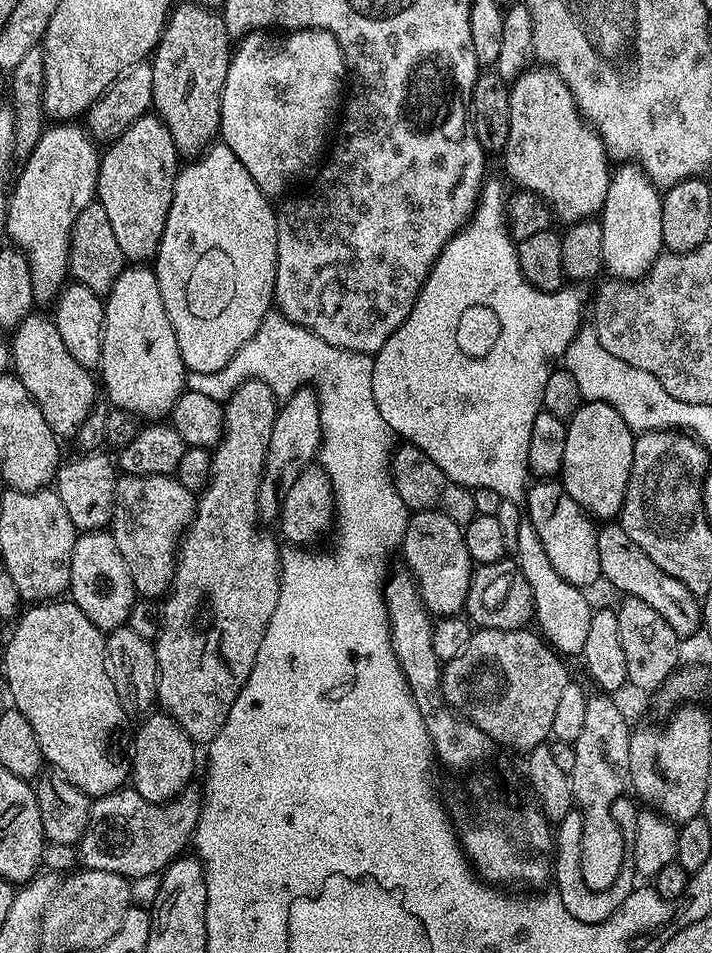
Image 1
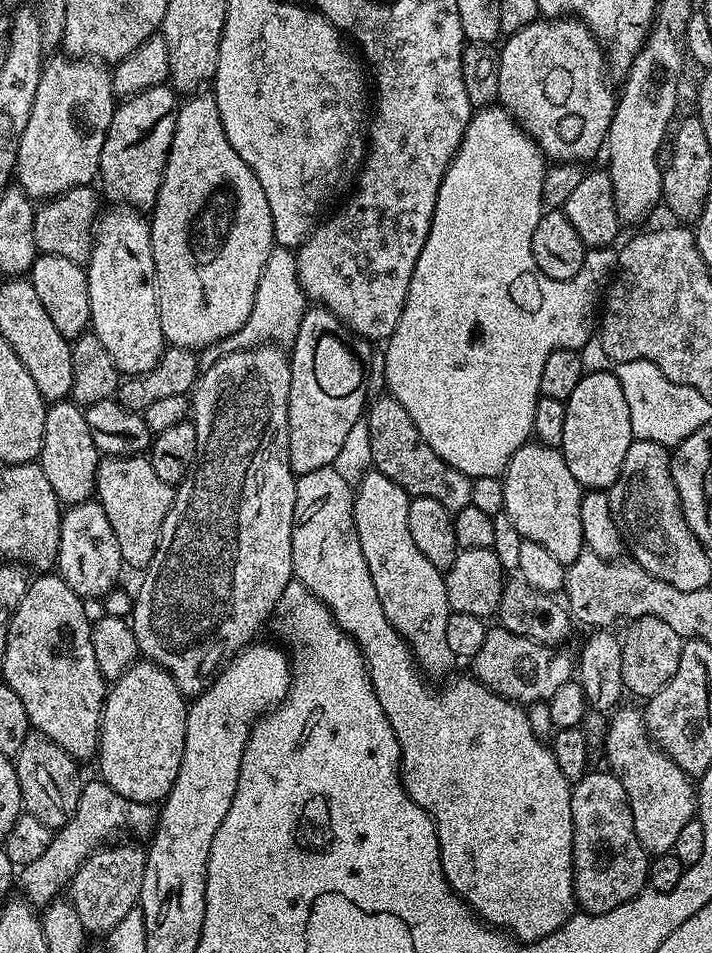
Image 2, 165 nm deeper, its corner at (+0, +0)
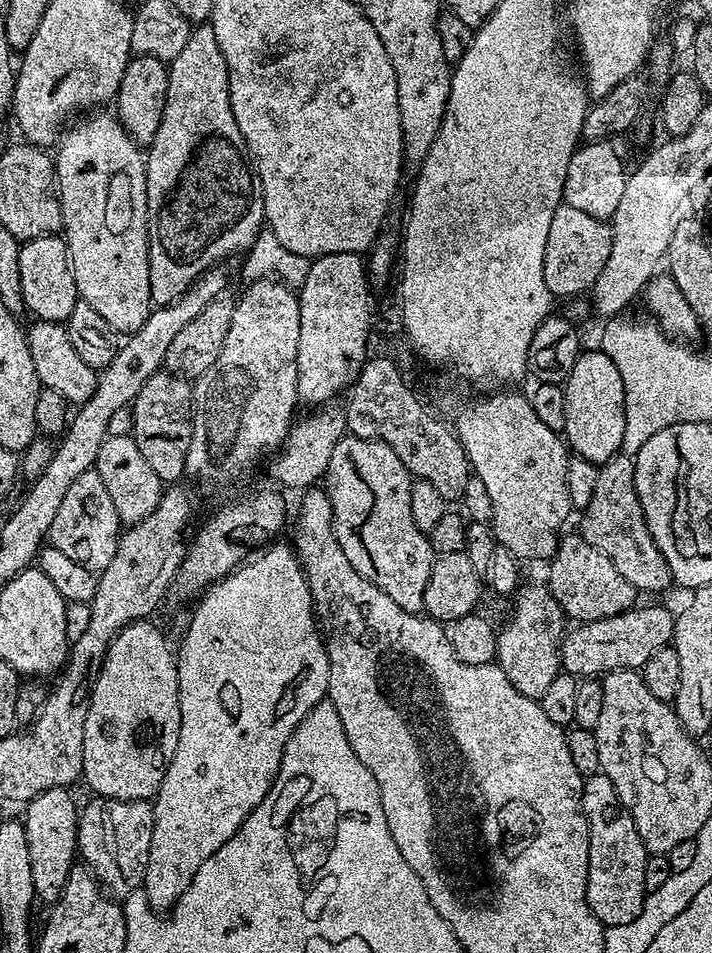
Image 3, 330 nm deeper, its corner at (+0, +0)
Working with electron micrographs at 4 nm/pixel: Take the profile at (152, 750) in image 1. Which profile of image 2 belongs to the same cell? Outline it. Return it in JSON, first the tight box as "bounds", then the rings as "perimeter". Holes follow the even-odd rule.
{"bounds":[99,659,189,805],"perimeter":[[[137,659],[107,689],[100,715],[99,779],[134,802],[159,805],[170,794],[186,746],[189,701],[159,663]]]}

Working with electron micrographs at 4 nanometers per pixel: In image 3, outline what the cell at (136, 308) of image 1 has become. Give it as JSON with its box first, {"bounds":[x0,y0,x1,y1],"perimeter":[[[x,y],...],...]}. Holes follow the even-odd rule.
{"bounds":[54,110,154,334],"perimeter":[[[100,110],[83,117],[81,124],[59,137],[54,152],[55,174],[64,219],[62,235],[68,242],[68,257],[76,283],[76,294],[85,300],[118,334],[137,332],[154,305],[150,294],[148,265],[148,203],[146,202],[146,163],[141,145],[128,137],[115,115]]]}

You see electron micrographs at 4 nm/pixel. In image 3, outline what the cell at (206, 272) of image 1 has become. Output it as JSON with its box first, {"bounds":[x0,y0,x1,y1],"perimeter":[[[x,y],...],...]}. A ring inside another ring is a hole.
{"bounds":[146,22,265,305],"perimeter":[[[204,22],[193,27],[190,42],[186,42],[182,54],[168,64],[168,89],[166,90],[166,110],[162,110],[162,126],[158,126],[158,134],[154,134],[152,143],[146,148],[146,202],[148,203],[148,265],[150,266],[150,294],[153,305],[169,304],[179,298],[183,292],[191,288],[192,283],[208,268],[223,265],[227,256],[235,252],[247,253],[252,243],[265,227],[264,191],[256,178],[256,170],[252,167],[248,155],[248,147],[242,138],[242,130],[238,130],[238,122],[234,122],[234,110],[230,110],[230,90],[228,89],[228,67],[226,58],[222,58],[222,50],[218,46],[218,38],[214,38],[211,23]]]}

